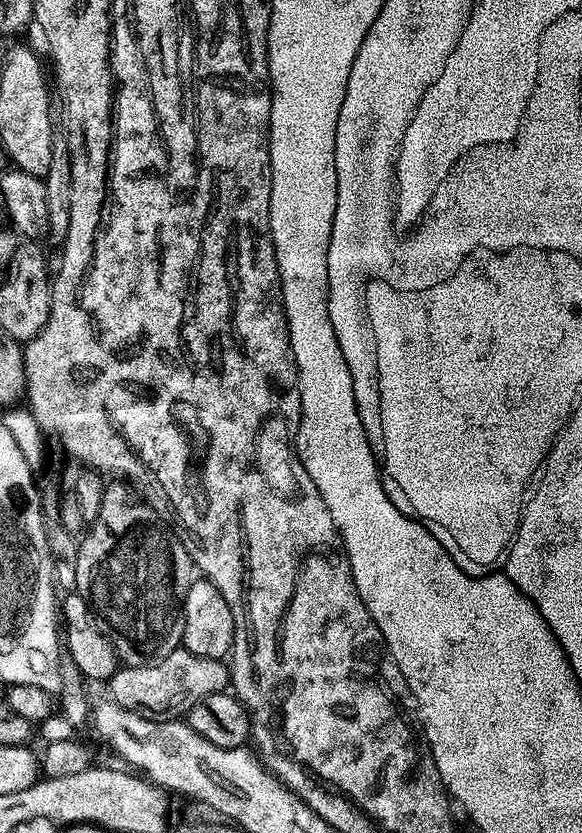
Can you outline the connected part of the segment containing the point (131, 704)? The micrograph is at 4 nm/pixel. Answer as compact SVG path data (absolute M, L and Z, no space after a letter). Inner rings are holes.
M185 650L166 654L150 664L120 666L107 681L111 703L131 712L148 713L156 718L183 717L206 694L223 692L230 684L230 668L223 659L211 660Z

